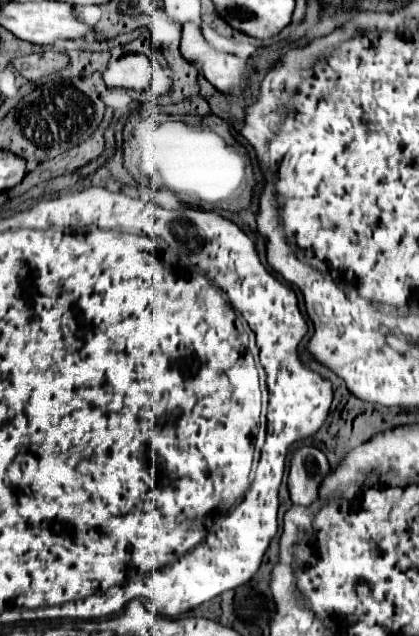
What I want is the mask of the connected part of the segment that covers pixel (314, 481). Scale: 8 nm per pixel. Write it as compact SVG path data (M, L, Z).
M302 447L294 451L288 475L292 503L308 507L314 501L318 501L318 489L328 473L330 473L328 459L316 447Z

